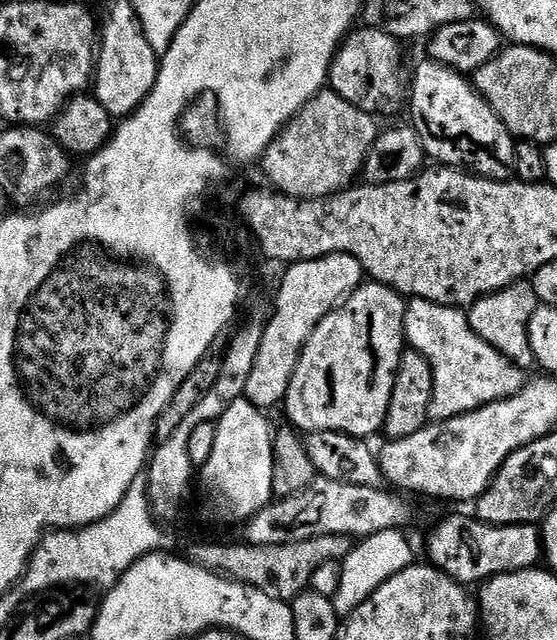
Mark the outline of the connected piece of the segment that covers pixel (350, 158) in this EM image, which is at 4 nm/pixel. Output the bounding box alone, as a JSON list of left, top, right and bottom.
[261,87,381,201]

